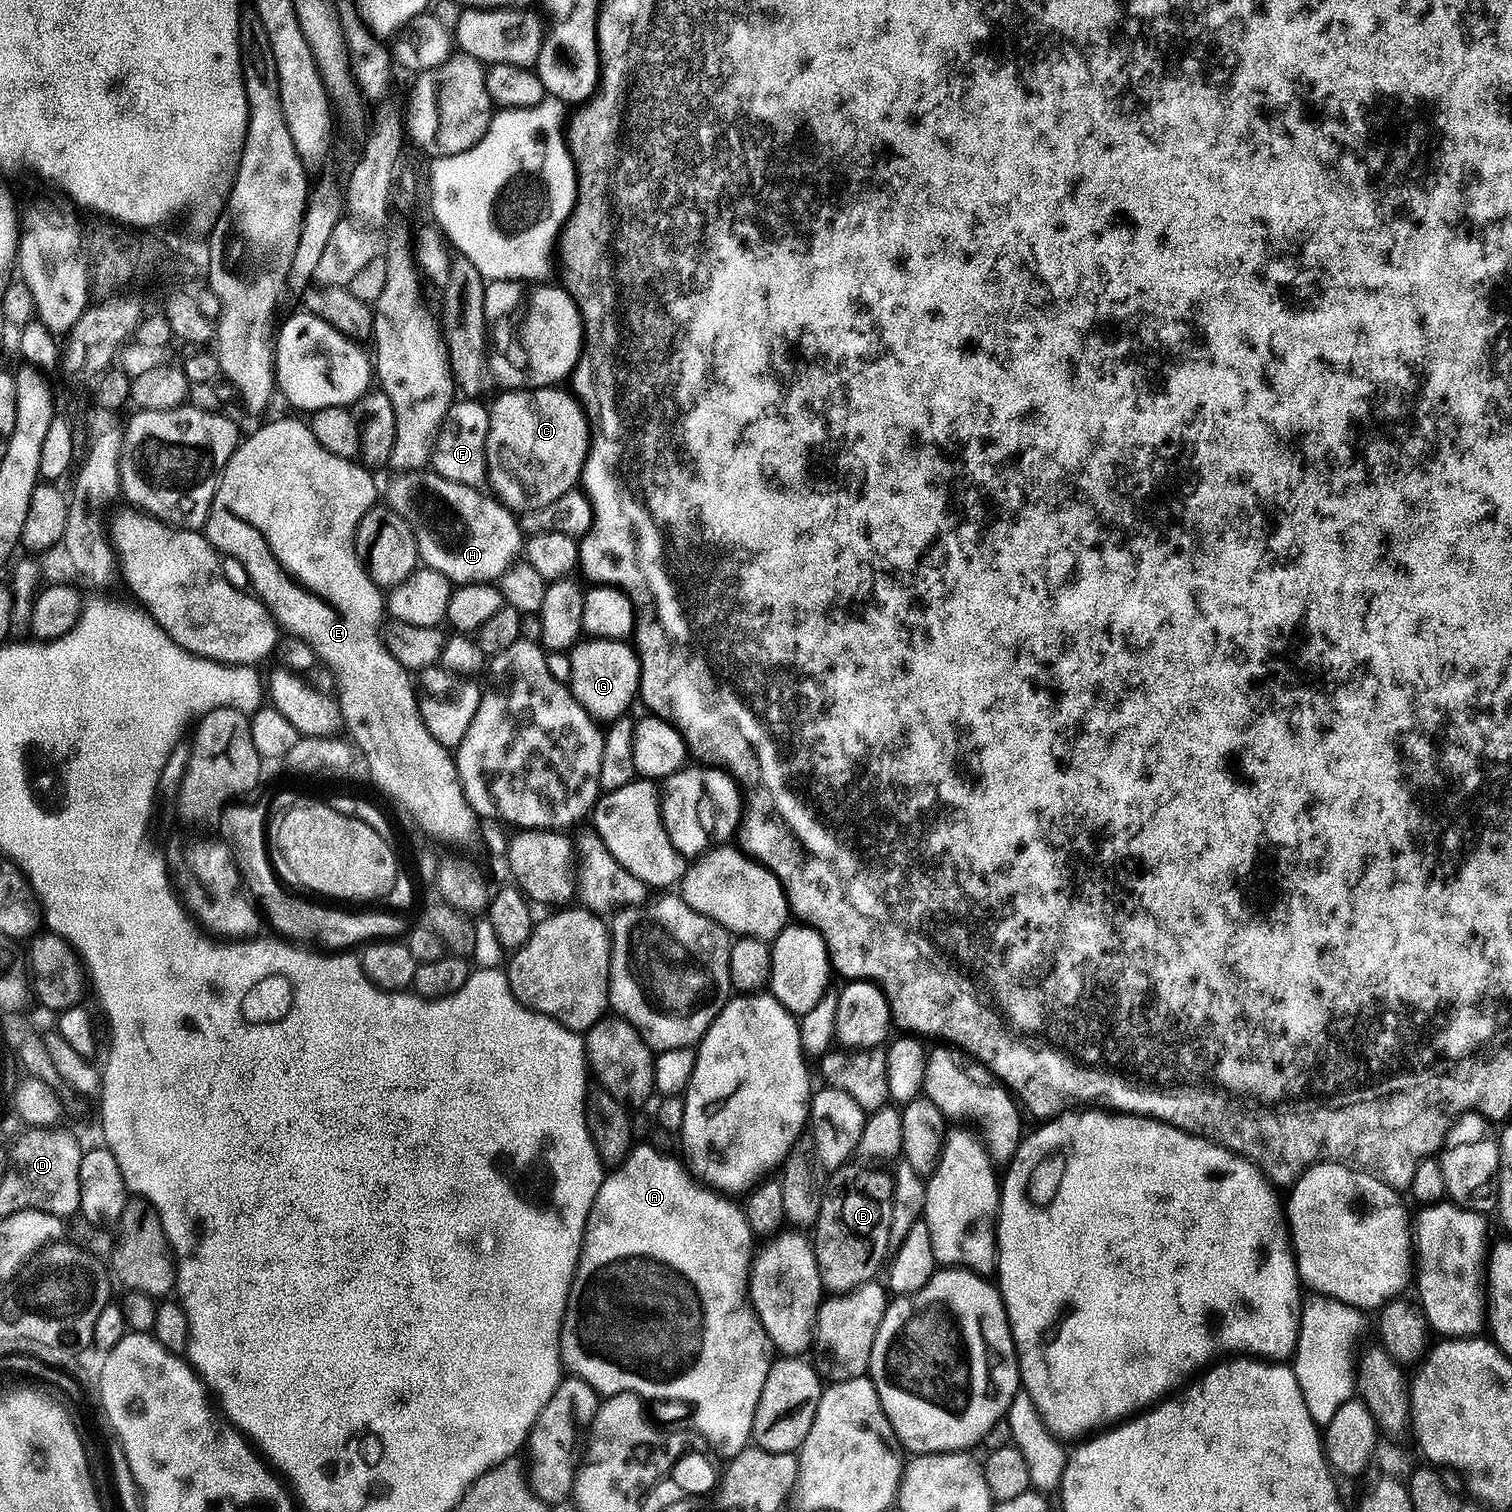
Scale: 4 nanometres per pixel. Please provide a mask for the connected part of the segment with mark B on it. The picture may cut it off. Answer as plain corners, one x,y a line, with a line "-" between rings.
849,1162
835,1169
827,1177
822,1206
814,1225
814,1247
818,1274
829,1293
839,1294
852,1288
862,1286
868,1280
876,1280
876,1271
883,1269
889,1255
888,1239
890,1238
891,1206
893,1190
893,1173
883,1172
883,1167
869,1166
867,1163

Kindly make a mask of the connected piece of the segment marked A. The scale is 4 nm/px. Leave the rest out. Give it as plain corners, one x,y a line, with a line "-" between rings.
648,1142
637,1143
627,1158
605,1175
602,1186
598,1186
598,1194
586,1222
580,1261
572,1279
560,1331
560,1362
571,1375
585,1380
597,1394
605,1397
619,1392
633,1392
648,1402
661,1400
664,1404
685,1404
692,1411
695,1435
705,1436
724,1458
736,1456
742,1449
749,1447
754,1410
758,1410
758,1398
762,1398
762,1386
766,1386
766,1374
774,1359
770,1338
748,1298
748,1271
752,1268
754,1233
748,1225
745,1209
732,1200
735,1199
731,1195
697,1180
672,1154
653,1148

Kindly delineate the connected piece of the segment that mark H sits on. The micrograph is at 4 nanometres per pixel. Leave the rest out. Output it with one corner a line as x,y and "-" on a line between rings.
434,470
405,472
391,478
387,507
402,514
414,530
423,567
438,570
453,585
499,581
521,555
522,533
517,513
501,504
495,495
450,482

